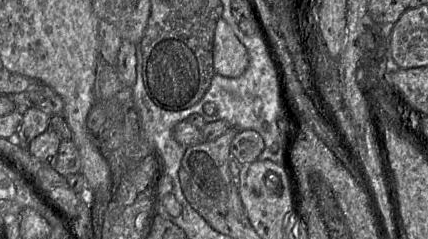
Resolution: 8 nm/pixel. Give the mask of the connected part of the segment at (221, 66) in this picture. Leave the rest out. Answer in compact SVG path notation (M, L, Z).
M223 18L216 24L213 42L213 67L216 74L236 78L249 65L249 55Z

